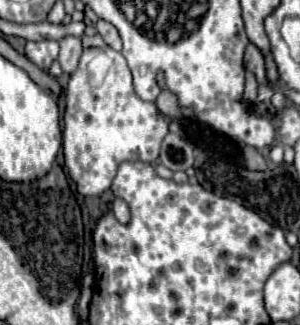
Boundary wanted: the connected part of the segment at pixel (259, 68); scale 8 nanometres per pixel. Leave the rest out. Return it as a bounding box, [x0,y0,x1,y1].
[244,45,268,85]

